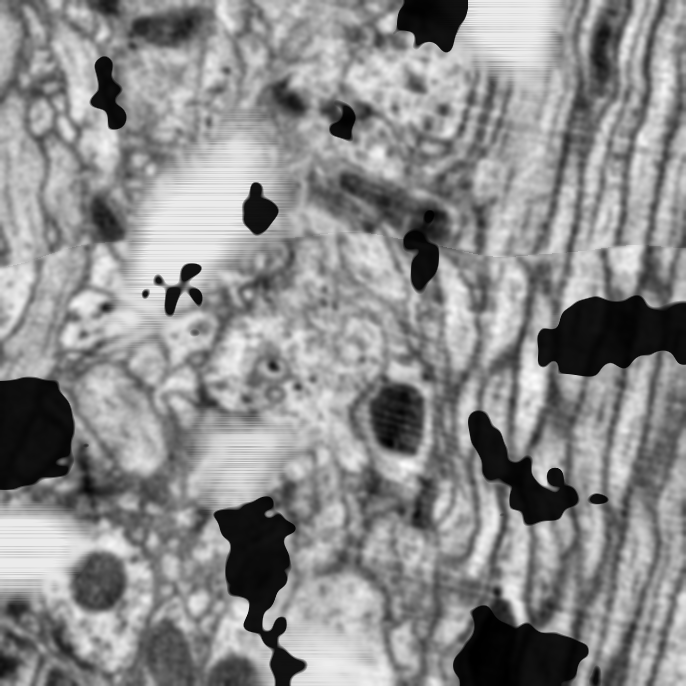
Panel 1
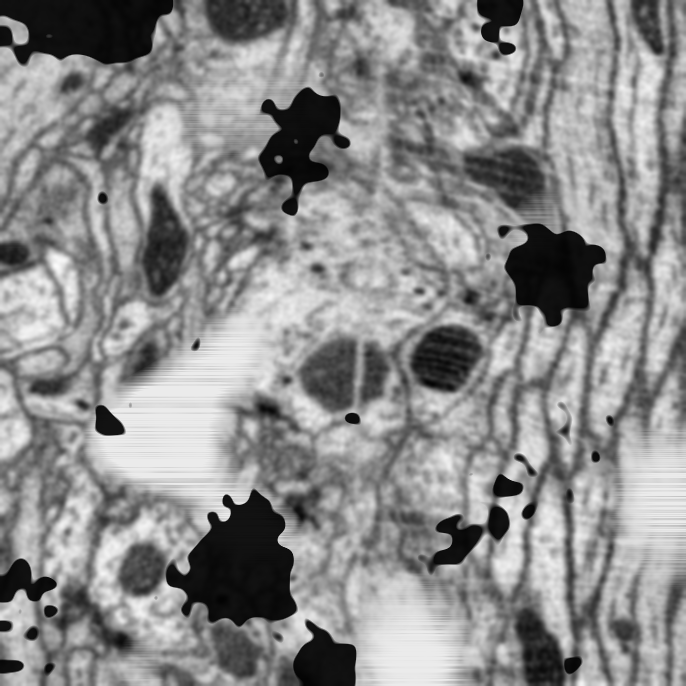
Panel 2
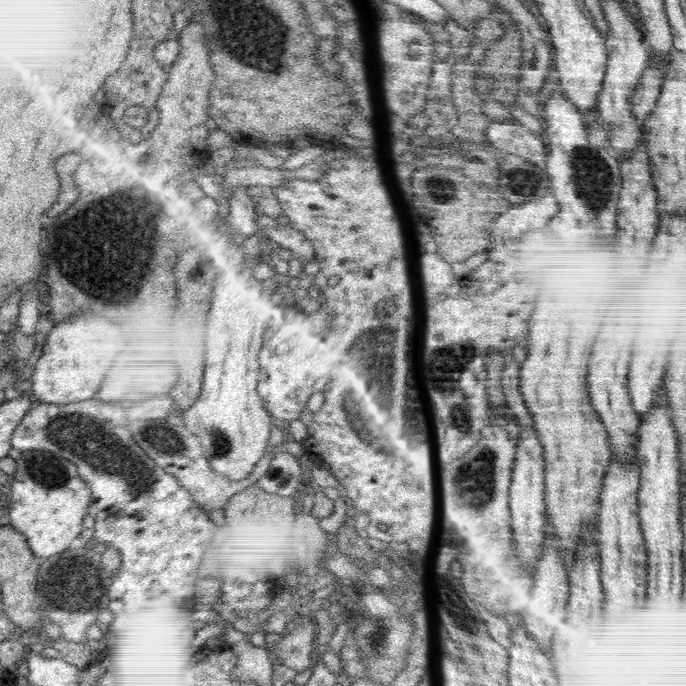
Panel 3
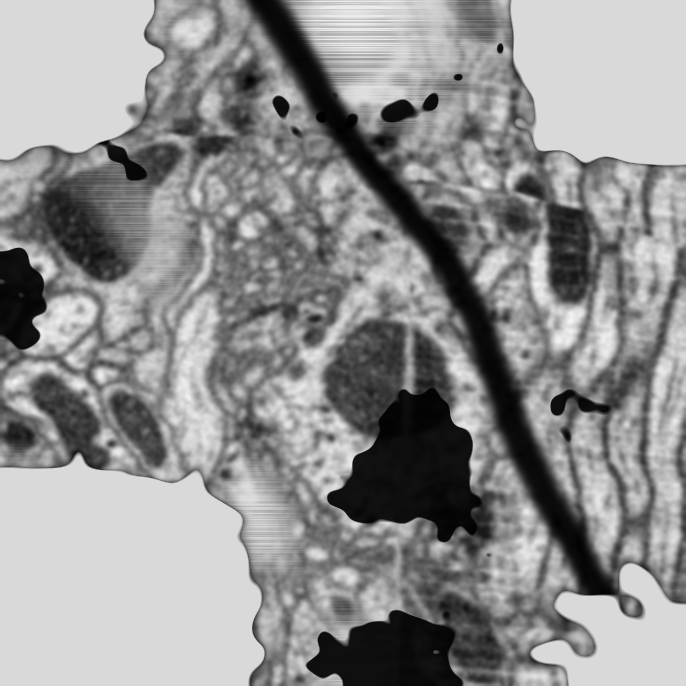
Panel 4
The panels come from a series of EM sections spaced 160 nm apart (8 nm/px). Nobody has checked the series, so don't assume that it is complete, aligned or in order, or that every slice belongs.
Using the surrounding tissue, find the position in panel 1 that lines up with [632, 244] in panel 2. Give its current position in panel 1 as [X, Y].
[585, 270]

